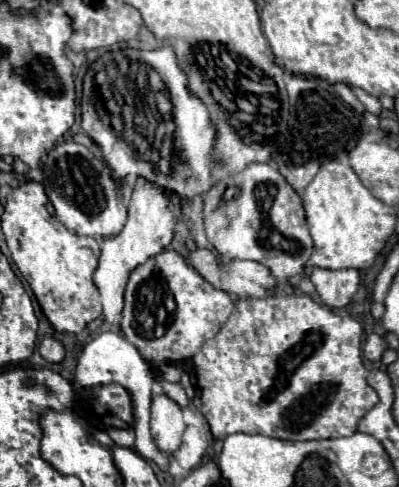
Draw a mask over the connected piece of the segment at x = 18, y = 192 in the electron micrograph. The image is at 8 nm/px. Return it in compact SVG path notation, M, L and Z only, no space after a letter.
M20 186L12 190L2 214L2 232L6 236L12 260L22 278L30 284L44 316L60 334L80 334L88 322L100 318L102 308L92 274L98 266L100 248L94 238L78 236L66 230L46 208L48 198L42 186Z

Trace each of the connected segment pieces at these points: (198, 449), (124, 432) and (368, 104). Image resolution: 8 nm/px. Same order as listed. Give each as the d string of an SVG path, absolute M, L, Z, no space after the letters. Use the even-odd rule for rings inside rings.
M188 426L186 432L184 432L182 446L180 446L178 452L174 454L174 460L176 460L182 468L192 470L192 468L200 466L206 448L208 448L208 442L206 442L206 438L202 436L202 432L200 432L196 426Z
M108 428L106 432L118 446L126 446L126 448L134 446L134 430L132 428Z
M354 88L352 90L354 94L356 94L356 98L364 104L364 108L370 112L370 114L380 114L382 112L382 106L380 106L380 102L378 102L378 98L374 98L374 96L370 96L368 92L364 92L364 90L360 90L360 88Z

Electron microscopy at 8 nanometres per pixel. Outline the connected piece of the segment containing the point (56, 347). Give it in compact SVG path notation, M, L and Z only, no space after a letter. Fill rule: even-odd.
M44 338L42 344L40 344L40 354L42 354L42 358L48 360L48 362L62 362L62 358L64 358L64 348L62 348L62 344L60 344L58 340L54 340L54 338Z

